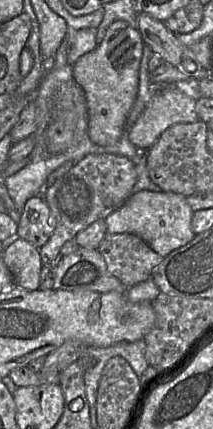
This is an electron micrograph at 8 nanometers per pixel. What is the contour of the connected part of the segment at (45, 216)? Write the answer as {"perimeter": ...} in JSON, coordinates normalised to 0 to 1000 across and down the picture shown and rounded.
{"perimeter":[[[202,459],[136,464],[89,501],[75,552],[188,578],[225,562],[249,536],[249,506]]]}

